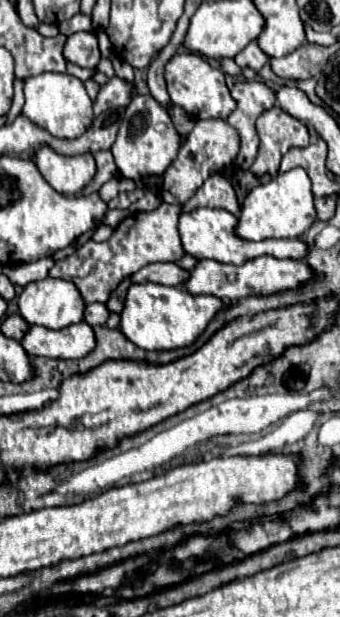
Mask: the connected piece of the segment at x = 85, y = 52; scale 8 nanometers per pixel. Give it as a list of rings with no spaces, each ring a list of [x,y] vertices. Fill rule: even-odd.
[[[75,32],[67,38],[63,48],[65,60],[81,66],[81,68],[95,68],[99,64],[99,48],[97,36],[91,32]]]

